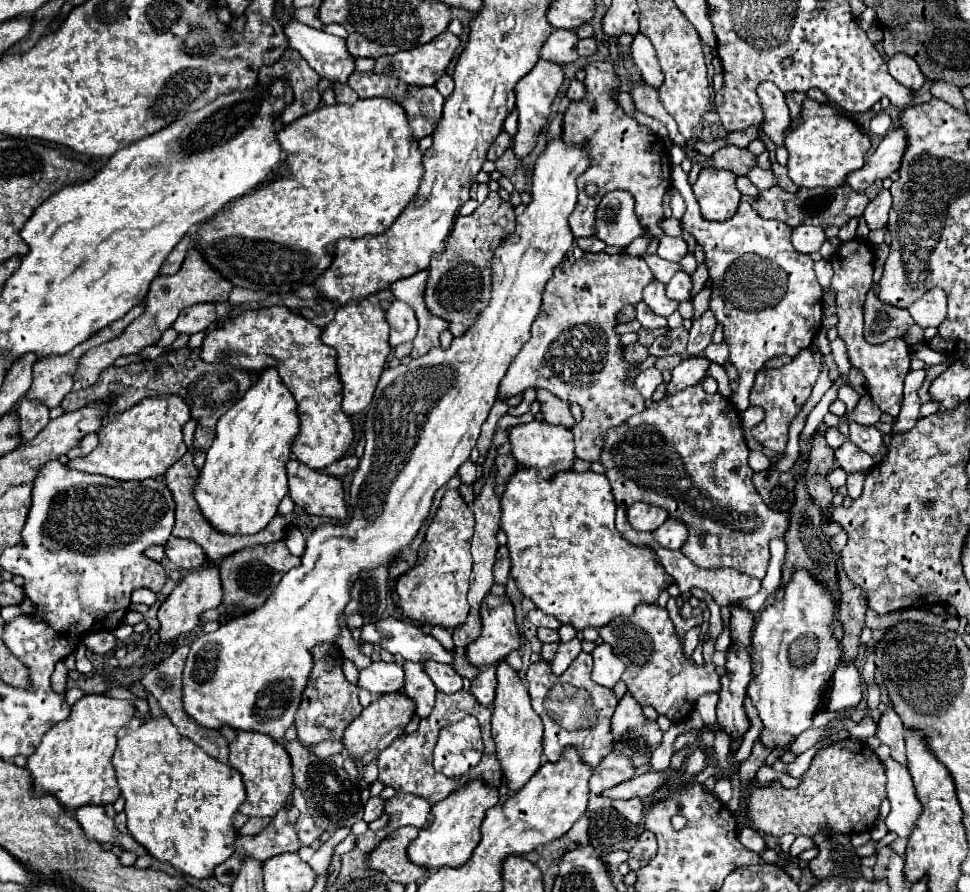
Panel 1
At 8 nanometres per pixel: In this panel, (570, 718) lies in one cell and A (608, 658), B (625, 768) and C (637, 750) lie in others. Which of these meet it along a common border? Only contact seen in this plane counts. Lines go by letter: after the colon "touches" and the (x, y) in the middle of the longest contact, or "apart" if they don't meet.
A: touches (593, 679)
B: touches (602, 759)
C: touches (610, 725)

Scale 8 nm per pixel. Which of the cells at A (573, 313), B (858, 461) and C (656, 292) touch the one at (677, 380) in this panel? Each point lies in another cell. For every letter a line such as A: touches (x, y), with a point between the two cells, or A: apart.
A: apart
B: apart
C: apart

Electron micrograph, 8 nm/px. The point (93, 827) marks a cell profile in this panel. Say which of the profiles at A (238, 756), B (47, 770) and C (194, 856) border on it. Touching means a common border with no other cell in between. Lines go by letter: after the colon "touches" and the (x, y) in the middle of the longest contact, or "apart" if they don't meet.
A: apart
B: touches (89, 804)
C: touches (137, 842)

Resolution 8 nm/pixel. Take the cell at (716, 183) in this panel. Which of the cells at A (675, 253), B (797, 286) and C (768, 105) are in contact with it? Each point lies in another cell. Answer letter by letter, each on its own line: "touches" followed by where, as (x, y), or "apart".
A: apart
B: touches (710, 219)
C: apart

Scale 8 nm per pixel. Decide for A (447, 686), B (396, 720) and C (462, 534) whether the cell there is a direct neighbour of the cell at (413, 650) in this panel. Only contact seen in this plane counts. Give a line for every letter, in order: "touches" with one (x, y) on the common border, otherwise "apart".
A: touches (437, 661)
B: apart
C: touches (411, 621)

